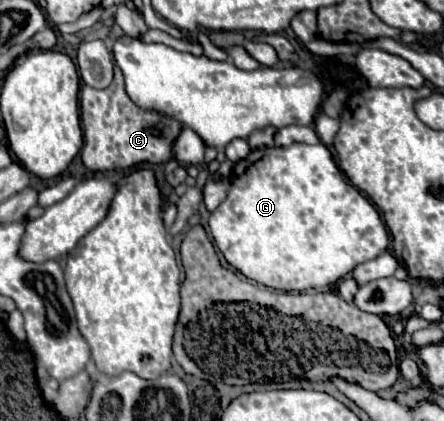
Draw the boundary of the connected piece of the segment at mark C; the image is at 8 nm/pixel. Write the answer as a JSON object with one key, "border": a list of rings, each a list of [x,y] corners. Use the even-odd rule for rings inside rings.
{"border":[[[115,67],[115,79],[107,89],[81,89],[81,121],[85,145],[81,159],[91,171],[125,171],[139,163],[167,163],[173,157],[173,145],[183,131],[183,123],[161,111],[143,109],[131,101],[125,91],[125,79]]]}

